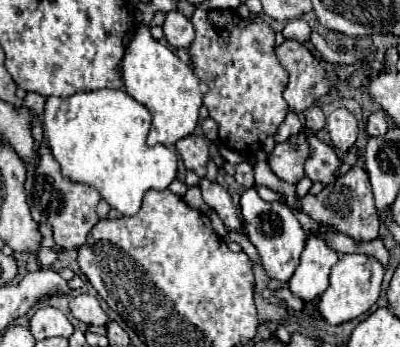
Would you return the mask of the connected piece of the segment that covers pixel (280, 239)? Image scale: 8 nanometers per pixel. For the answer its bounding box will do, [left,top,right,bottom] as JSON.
[240,188,306,282]

